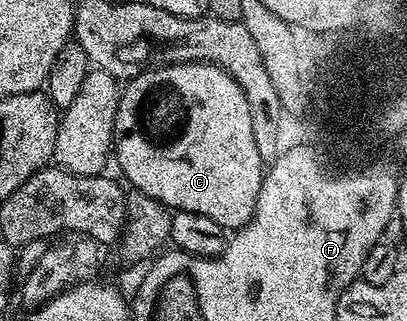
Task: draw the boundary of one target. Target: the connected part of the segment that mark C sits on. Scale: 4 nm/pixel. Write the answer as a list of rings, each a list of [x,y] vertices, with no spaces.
[[[183,58],[180,64],[163,64],[160,68],[151,68],[152,66],[144,67],[142,72],[138,72],[136,76],[131,77],[122,85],[119,94],[119,105],[117,106],[117,118],[115,119],[115,139],[113,141],[113,156],[114,159],[119,159],[119,168],[123,171],[122,179],[126,181],[134,191],[141,194],[148,195],[149,198],[155,199],[157,202],[164,205],[164,207],[170,210],[178,210],[180,212],[192,212],[193,214],[205,214],[205,218],[213,218],[213,222],[217,222],[224,228],[224,230],[238,230],[247,224],[251,220],[251,215],[255,213],[255,203],[259,197],[259,191],[263,185],[263,177],[265,175],[265,163],[261,158],[261,154],[257,150],[257,138],[255,137],[255,118],[251,114],[251,104],[247,101],[247,93],[243,91],[242,84],[231,75],[225,68],[220,68],[218,64],[214,62],[204,62],[199,58]]]

